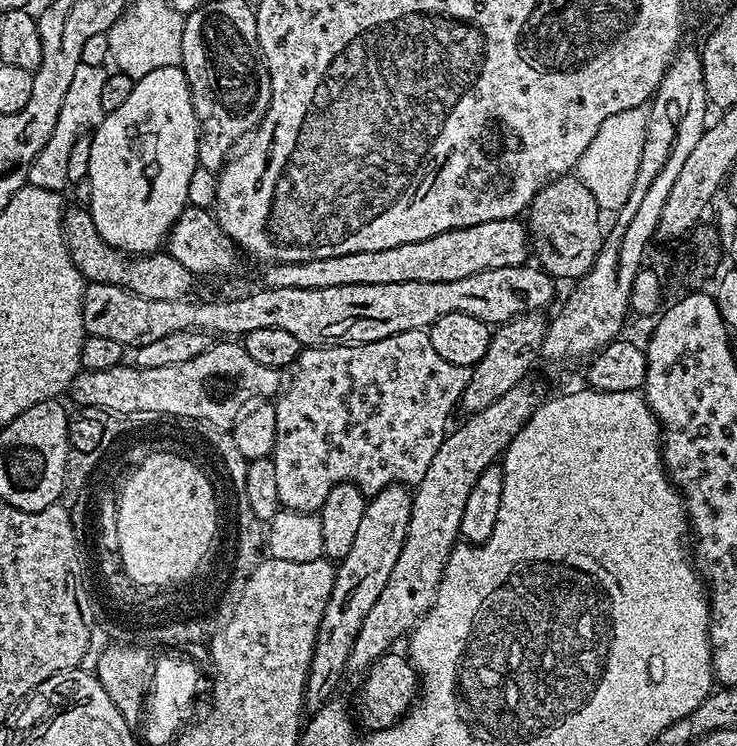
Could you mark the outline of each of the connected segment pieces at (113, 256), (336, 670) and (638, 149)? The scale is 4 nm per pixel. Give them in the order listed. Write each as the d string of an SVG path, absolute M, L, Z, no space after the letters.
M80 206L67 213L64 218L64 237L68 239L68 249L72 261L85 281L94 284L117 284L142 298L155 300L183 300L189 295L194 281L194 273L186 270L178 258L174 258L166 250L147 254L129 255L111 248L98 234L98 226L94 226L94 218L87 207Z
M392 484L384 487L378 495L365 503L353 545L350 546L346 558L340 560L335 567L334 587L315 636L314 654L304 691L307 711L316 711L333 699L344 672L347 673L349 654L357 641L362 622L385 589L390 573L402 552L402 546L405 545L409 518L412 516L412 498L413 493L407 485Z
M647 107L631 108L606 118L598 134L594 134L594 142L586 146L582 158L576 163L575 171L580 181L594 194L601 209L620 208L633 199L632 188L636 185L636 175L640 169L642 148L648 129L648 113Z

